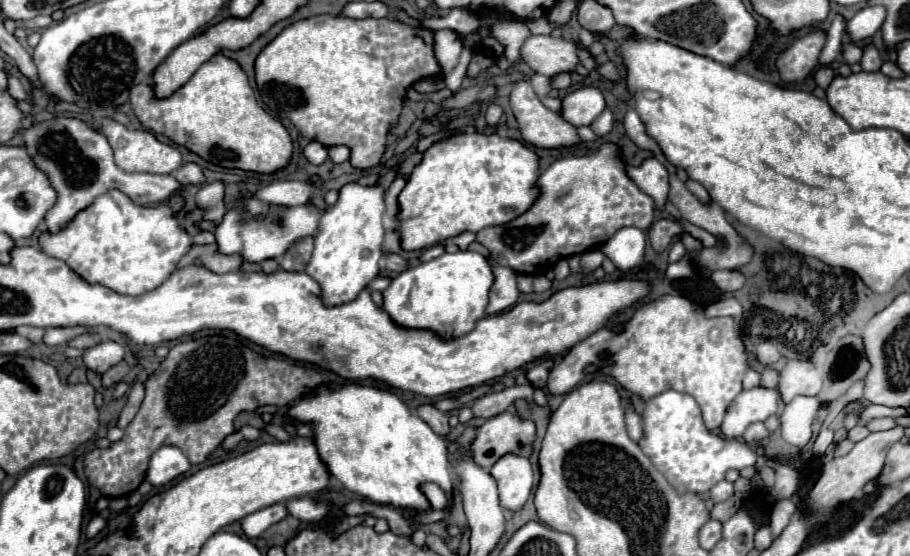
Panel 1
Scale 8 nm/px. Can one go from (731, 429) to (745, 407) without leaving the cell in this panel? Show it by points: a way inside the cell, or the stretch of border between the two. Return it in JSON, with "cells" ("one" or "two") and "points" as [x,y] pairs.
{"cells":"one","points":[[740,418]]}

